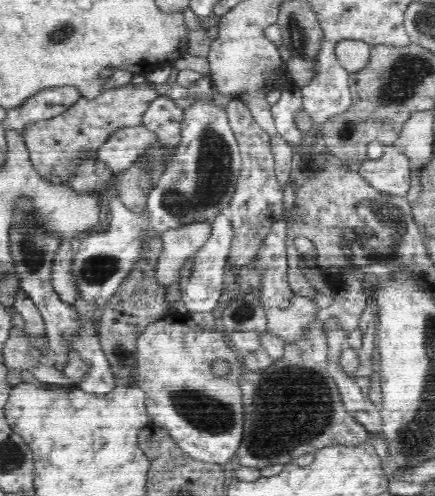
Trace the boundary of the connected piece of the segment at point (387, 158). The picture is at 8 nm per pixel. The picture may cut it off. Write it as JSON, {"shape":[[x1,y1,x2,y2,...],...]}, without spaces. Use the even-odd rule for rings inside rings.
{"shape":[[395,144,384,145,380,158,365,158,355,169,370,186,383,193,404,197,410,188,412,164]]}

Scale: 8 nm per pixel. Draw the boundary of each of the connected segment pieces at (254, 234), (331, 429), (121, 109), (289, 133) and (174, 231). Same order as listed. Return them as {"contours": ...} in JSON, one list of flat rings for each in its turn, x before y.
{"contours":[[[232,98,227,104,226,115,234,131,234,137,238,141,242,165,236,190,227,211,234,231,227,265,236,269,250,265,258,254,260,246,264,244,266,236,272,232,274,222,286,218,286,207,283,203,284,188,278,182,275,160,270,152,270,135,254,120,248,105,238,99]],[[314,323,302,340,283,346,283,356,269,367,252,371,246,369,239,384,243,395,243,439,235,452,239,464,245,467,266,468,273,464,287,465,295,458,313,453,326,445,358,445,370,443,364,425,350,417,341,400,338,387,327,371,326,329]],[[130,83,104,91,91,99,81,96,66,112,26,124,21,134,36,172,51,184,64,185,74,175,78,160,84,160,85,155,90,155,90,159,97,156,98,149,115,130,142,123,143,114,156,98,160,96,150,86]],[[299,87,282,90,280,99,270,107,277,131,290,143,292,150,304,140,304,132,300,132,295,123,295,116,302,108,303,96]],[[194,221,190,224,170,227,162,236,163,250,159,255,156,279,163,287,179,284,180,270,192,259,210,238,210,221]]]}

